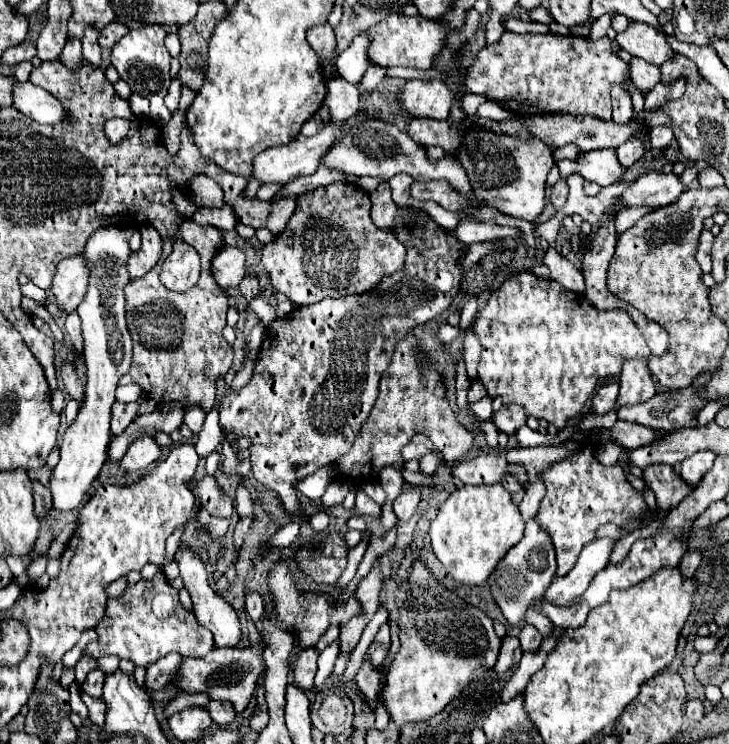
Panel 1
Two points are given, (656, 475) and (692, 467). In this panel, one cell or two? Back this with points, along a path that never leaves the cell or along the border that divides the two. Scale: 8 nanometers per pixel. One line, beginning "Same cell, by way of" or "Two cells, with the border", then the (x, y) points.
Two cells, with the border (678, 469), (679, 474), (683, 476), (683, 478), (687, 480), (688, 483), (690, 483), (690, 485), (694, 486)

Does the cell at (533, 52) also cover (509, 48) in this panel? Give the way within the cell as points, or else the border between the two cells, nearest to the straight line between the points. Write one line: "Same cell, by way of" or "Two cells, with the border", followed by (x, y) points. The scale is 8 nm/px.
Same cell, by way of (521, 46)

